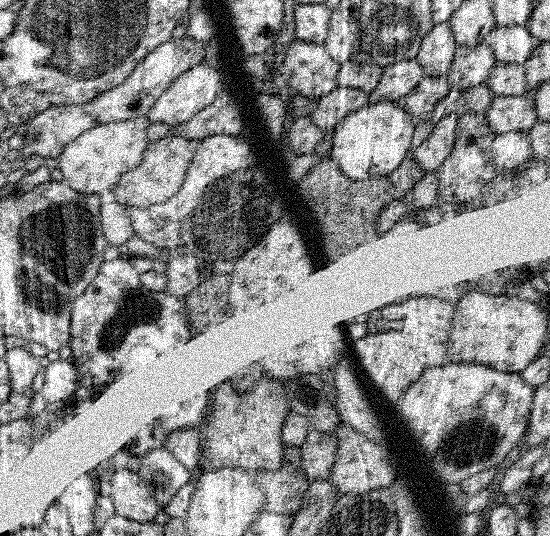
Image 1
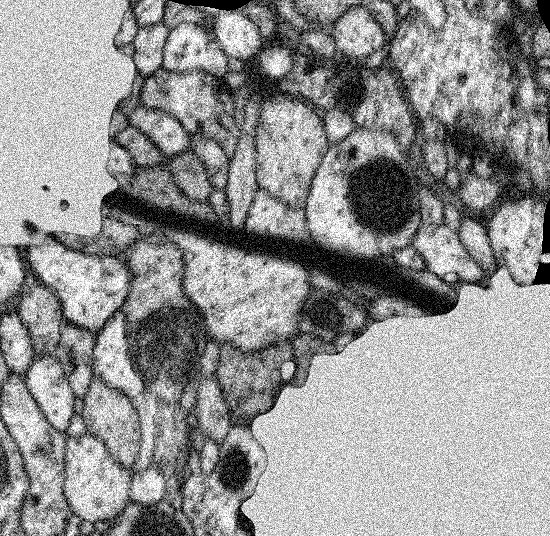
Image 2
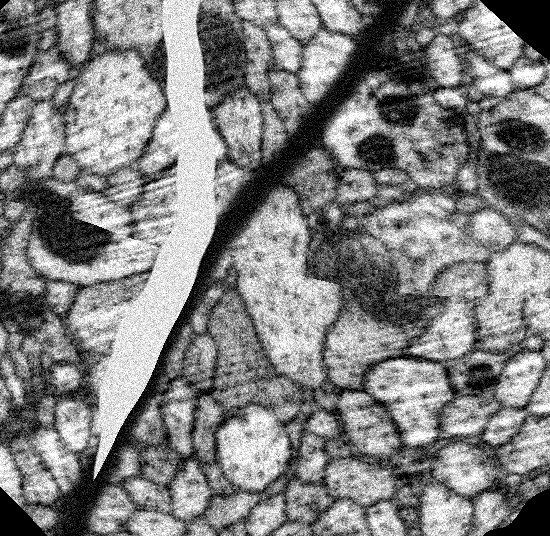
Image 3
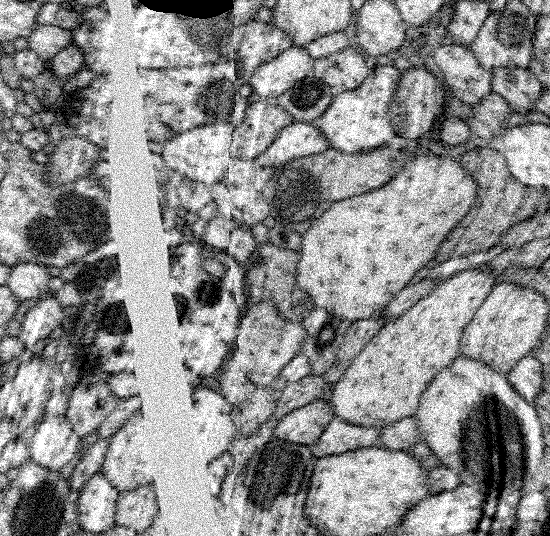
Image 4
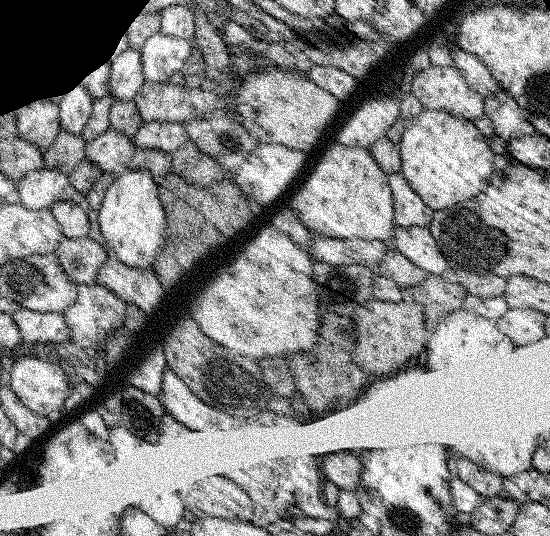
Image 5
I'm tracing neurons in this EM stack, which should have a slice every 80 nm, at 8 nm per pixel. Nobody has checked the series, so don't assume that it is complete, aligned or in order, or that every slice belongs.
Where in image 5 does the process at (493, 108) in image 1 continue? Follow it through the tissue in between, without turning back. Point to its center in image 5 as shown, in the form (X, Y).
(127, 77)

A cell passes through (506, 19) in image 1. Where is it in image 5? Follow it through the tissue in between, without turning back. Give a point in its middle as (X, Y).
(40, 122)

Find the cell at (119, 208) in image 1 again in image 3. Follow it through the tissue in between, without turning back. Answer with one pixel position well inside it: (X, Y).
(492, 229)

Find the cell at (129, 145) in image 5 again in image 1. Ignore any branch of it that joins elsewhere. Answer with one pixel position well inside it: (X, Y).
(472, 67)

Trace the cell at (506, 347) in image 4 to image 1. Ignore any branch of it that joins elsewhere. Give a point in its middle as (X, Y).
(504, 333)

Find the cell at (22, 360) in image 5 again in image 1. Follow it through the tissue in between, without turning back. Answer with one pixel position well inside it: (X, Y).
(252, 17)

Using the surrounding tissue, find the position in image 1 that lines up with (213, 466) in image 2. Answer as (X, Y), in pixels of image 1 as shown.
(144, 287)

